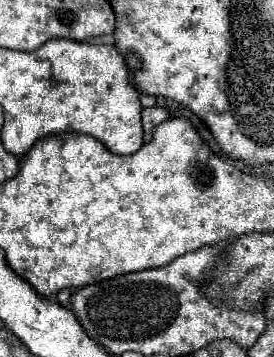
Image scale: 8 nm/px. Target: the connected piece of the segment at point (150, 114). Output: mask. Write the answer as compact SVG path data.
M153 106L153 108L145 108L143 110L143 128L145 128L145 142L149 142L153 138L153 130L157 124L165 122L169 118L165 108Z

